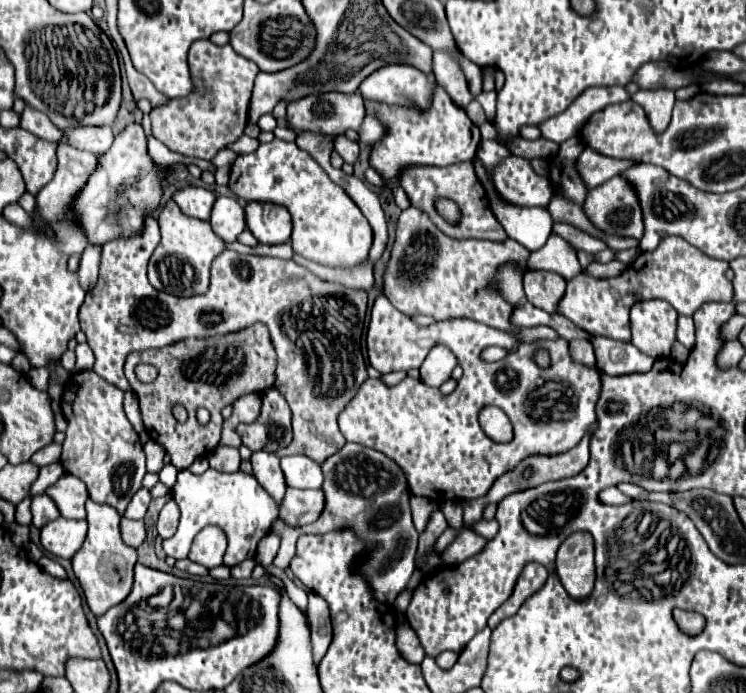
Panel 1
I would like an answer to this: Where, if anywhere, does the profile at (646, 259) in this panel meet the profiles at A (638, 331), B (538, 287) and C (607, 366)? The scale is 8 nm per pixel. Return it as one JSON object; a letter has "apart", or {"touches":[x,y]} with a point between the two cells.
{"A":{"touches":[648,298]},"B":{"touches":[561,296]},"C":{"touches":[611,337]}}

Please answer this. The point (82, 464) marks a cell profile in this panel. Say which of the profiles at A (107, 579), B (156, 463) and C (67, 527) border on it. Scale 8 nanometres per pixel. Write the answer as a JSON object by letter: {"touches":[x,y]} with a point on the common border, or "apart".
{"A":{"touches":[107,505]},"B":{"touches":[145,458]},"C":"apart"}

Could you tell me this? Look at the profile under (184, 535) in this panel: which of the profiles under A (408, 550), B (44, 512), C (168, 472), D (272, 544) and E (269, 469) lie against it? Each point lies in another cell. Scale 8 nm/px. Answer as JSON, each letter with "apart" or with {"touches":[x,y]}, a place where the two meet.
{"A":{"touches":[273,522]},"B":"apart","C":{"touches":[175,480]},"D":{"touches":[259,541]},"E":{"touches":[265,490]}}

